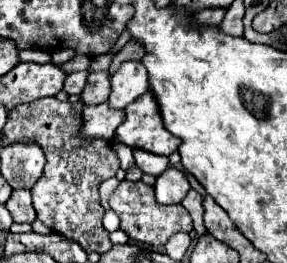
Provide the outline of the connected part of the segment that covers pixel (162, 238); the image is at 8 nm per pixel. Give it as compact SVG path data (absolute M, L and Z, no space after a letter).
M123 179L119 183L119 187L113 191L113 195L109 197L109 205L119 215L121 229L133 241L139 241L139 243L159 247L159 245L165 245L167 239L179 231L185 231L185 233L193 231L193 223L191 223L187 209L183 205L159 205L155 201L155 189L145 185L143 181L131 183L131 181Z

